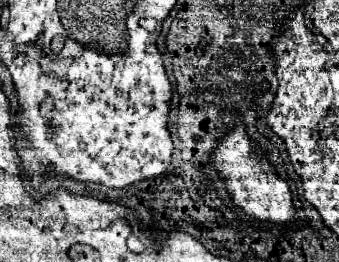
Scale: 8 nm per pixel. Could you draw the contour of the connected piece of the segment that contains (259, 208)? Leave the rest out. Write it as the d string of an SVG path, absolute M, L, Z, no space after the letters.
M238 125L234 133L224 137L224 141L219 141L218 149L212 153L210 162L220 171L226 189L238 207L258 219L284 223L296 213L288 183L276 175L276 171L268 165L262 148L257 147L242 129L244 127Z

